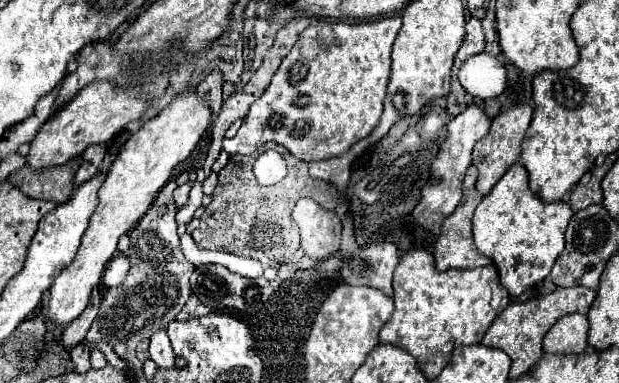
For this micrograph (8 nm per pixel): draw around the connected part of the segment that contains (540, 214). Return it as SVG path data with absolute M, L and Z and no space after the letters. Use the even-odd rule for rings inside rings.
M516 163L494 185L492 193L478 203L472 217L474 245L482 255L494 261L500 275L500 285L516 297L548 277L556 257L564 249L564 233L570 219L572 209L568 201L540 201L528 189L526 169L522 163Z

